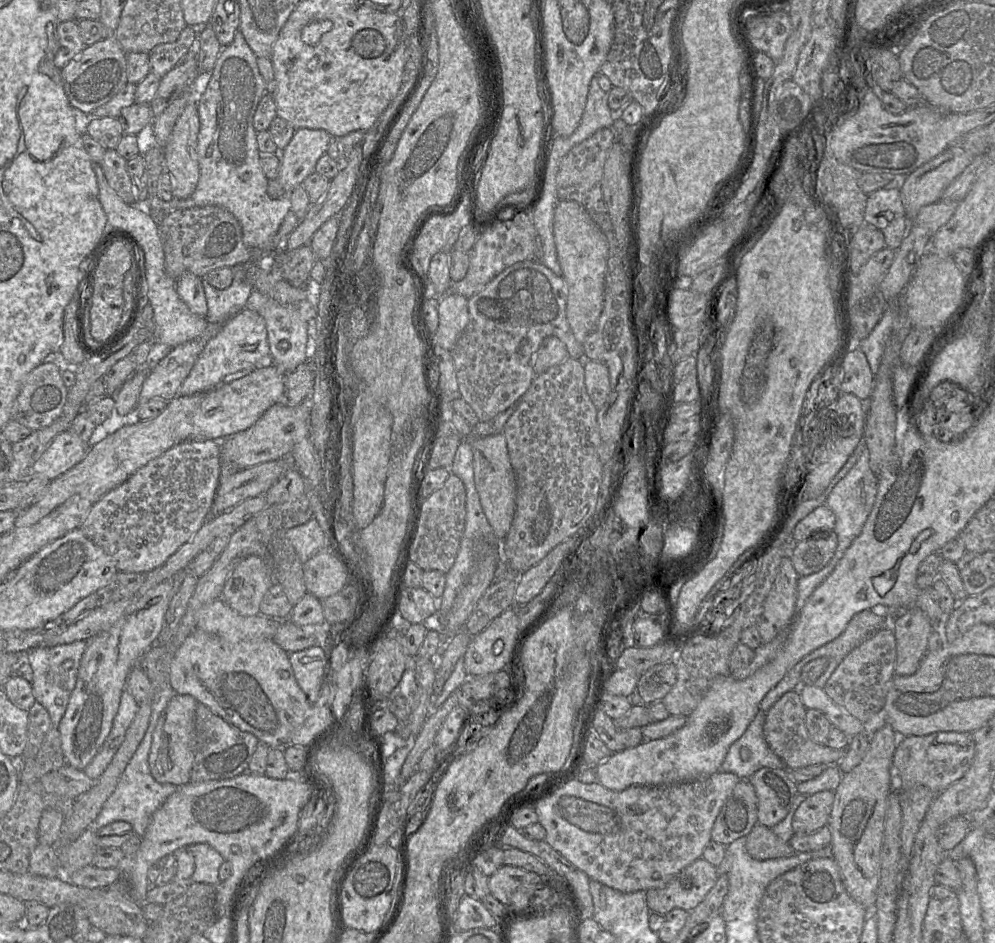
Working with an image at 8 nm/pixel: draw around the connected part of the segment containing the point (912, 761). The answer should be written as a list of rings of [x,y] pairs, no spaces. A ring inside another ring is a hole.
[[[936,732],[923,736],[906,736],[897,746],[892,761],[893,788],[900,793],[923,785],[938,795],[967,772],[974,755],[972,733]]]

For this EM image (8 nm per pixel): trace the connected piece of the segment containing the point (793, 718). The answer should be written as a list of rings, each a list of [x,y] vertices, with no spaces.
[[[799,690],[785,693],[766,713],[763,734],[767,745],[784,762],[786,768],[798,769],[818,764],[838,766],[845,749],[832,749],[812,741],[806,729],[805,716],[806,708]]]

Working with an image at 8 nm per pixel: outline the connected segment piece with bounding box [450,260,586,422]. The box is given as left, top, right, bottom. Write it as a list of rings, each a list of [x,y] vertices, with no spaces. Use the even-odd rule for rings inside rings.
[[[540,260],[518,262],[487,283],[468,299],[469,321],[450,350],[456,370],[459,395],[474,410],[480,422],[491,421],[517,402],[530,387],[535,373],[533,359],[542,340],[555,336],[566,346],[569,357],[584,361],[583,344],[578,342],[566,317],[567,285]]]

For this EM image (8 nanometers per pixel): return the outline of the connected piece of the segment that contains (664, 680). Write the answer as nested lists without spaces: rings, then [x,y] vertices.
[[[669,661],[655,665],[639,677],[637,689],[645,705],[661,701],[673,688],[677,680],[677,669]]]

